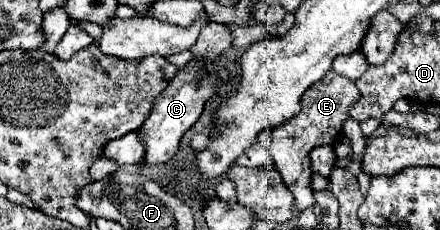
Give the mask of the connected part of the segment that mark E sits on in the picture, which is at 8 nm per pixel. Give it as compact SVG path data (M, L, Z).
M336 72L326 74L322 82L316 82L306 90L302 98L302 110L286 120L282 126L272 130L272 158L276 162L276 168L280 170L284 182L288 184L290 192L294 194L294 210L304 212L306 208L314 206L314 194L310 184L312 170L308 168L308 152L314 146L322 144L334 144L336 138L342 134L342 122L348 118L348 106L352 106L358 100L358 88L352 80L338 76Z

